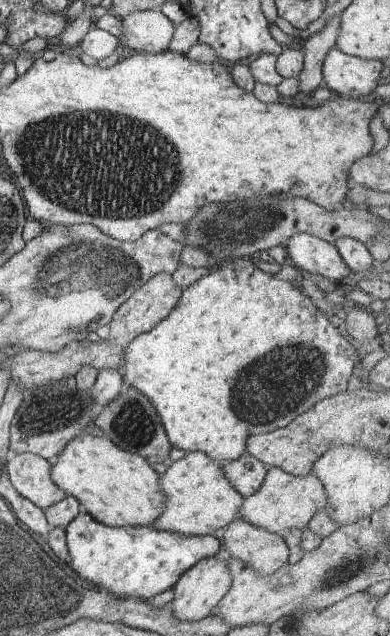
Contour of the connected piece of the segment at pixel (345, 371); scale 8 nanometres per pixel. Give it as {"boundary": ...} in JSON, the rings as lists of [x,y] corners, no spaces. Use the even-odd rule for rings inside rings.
{"boundary":[[[255,258],[232,259],[214,273],[204,275],[199,281],[182,290],[177,305],[173,307],[173,311],[165,319],[161,320],[161,323],[157,323],[151,331],[142,333],[129,342],[127,349],[125,349],[125,366],[128,371],[124,381],[126,385],[133,385],[133,389],[137,389],[139,393],[145,395],[149,399],[149,403],[155,407],[173,448],[183,449],[186,454],[203,451],[211,459],[217,459],[223,463],[230,462],[247,453],[247,439],[251,435],[281,429],[289,425],[296,416],[303,415],[312,404],[319,403],[327,399],[328,396],[337,395],[338,391],[347,391],[349,377],[353,375],[356,365],[361,361],[360,353],[358,348],[354,347],[337,330],[335,324],[334,319],[319,313],[319,309],[315,307],[315,303],[310,297],[303,295],[301,289],[295,287],[292,282],[277,279],[277,277],[275,278],[270,273],[263,272],[258,268]]]}

